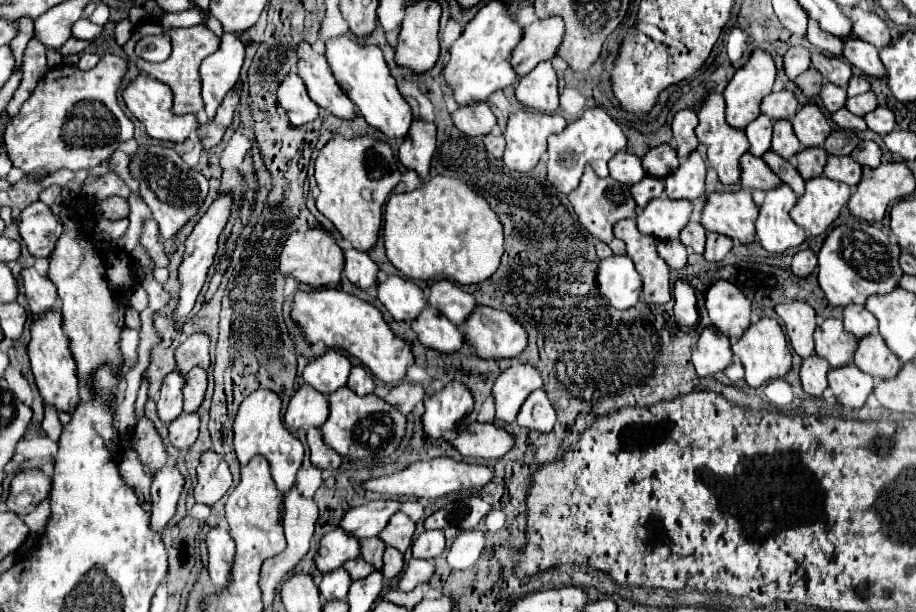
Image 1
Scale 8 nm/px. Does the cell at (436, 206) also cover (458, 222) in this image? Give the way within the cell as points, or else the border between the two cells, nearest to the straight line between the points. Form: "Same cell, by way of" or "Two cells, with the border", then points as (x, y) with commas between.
Same cell, by way of (441, 221)

